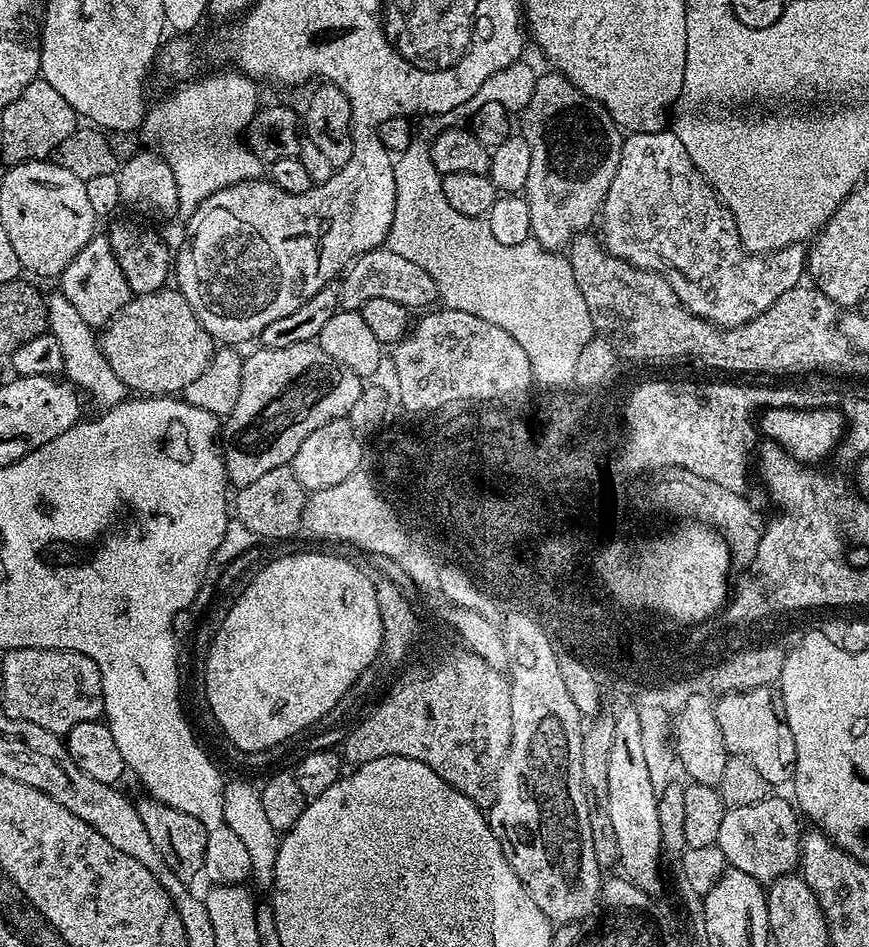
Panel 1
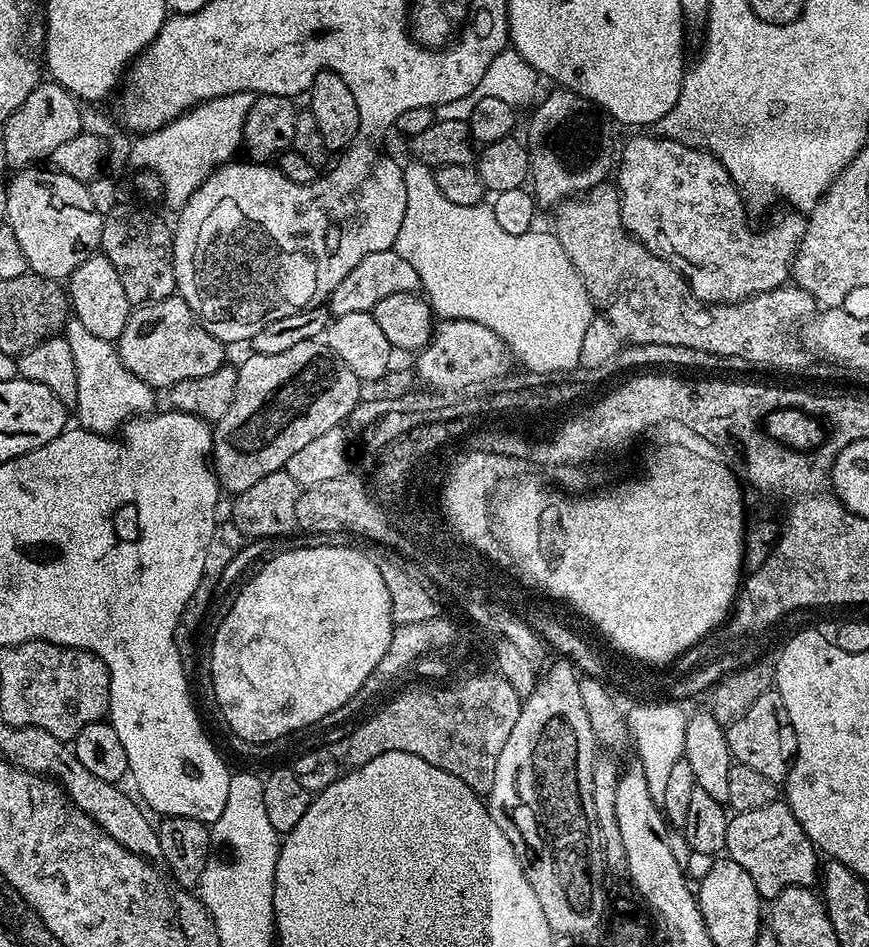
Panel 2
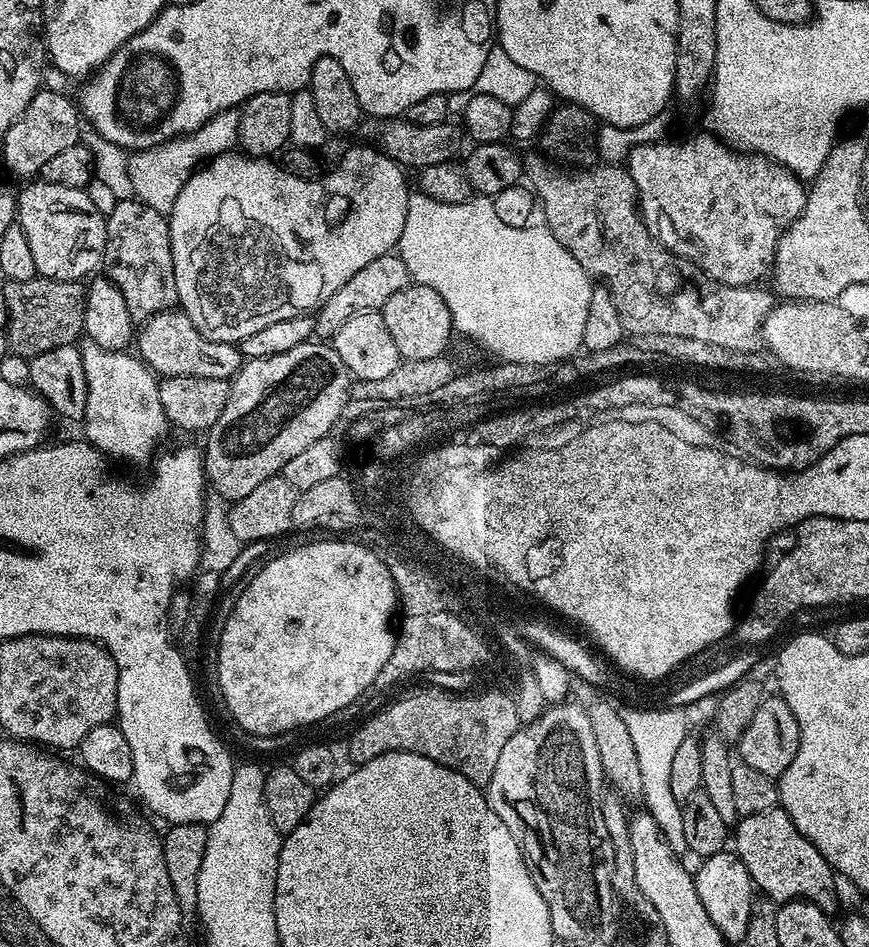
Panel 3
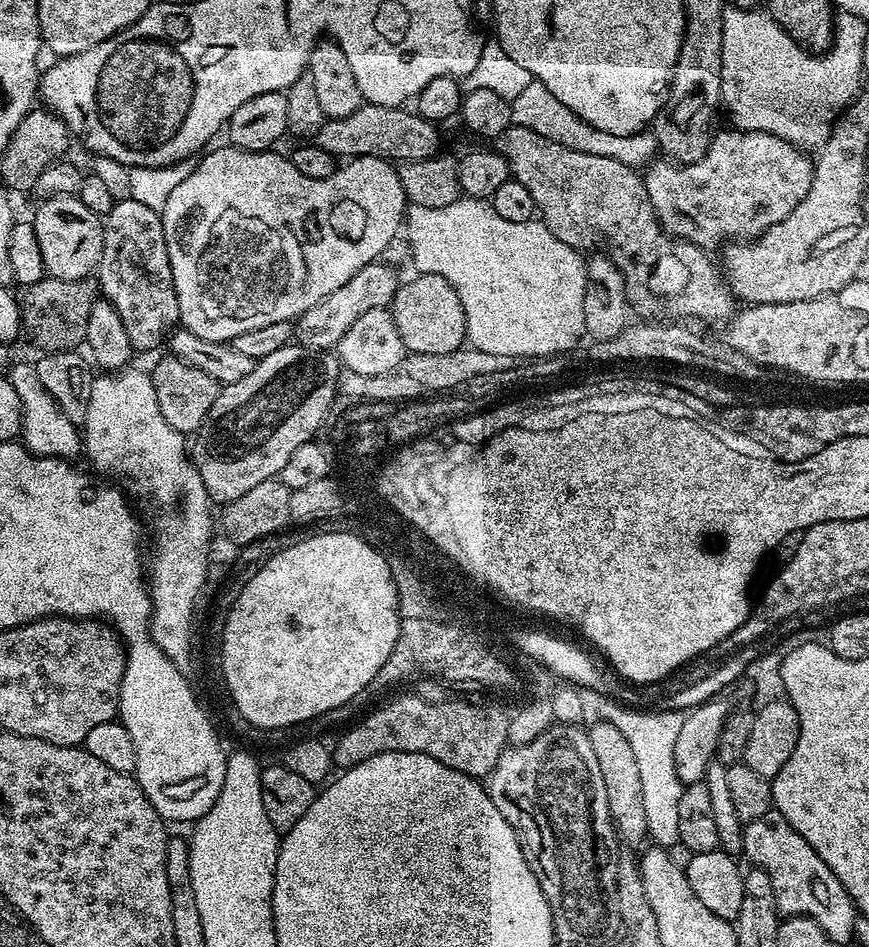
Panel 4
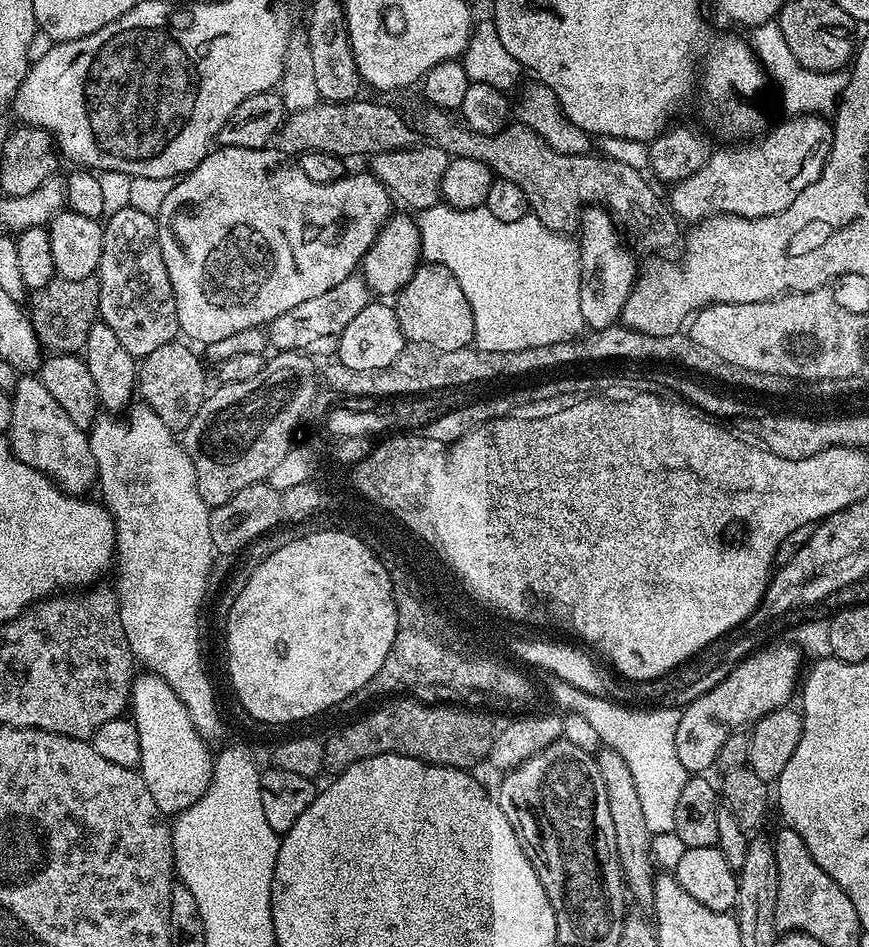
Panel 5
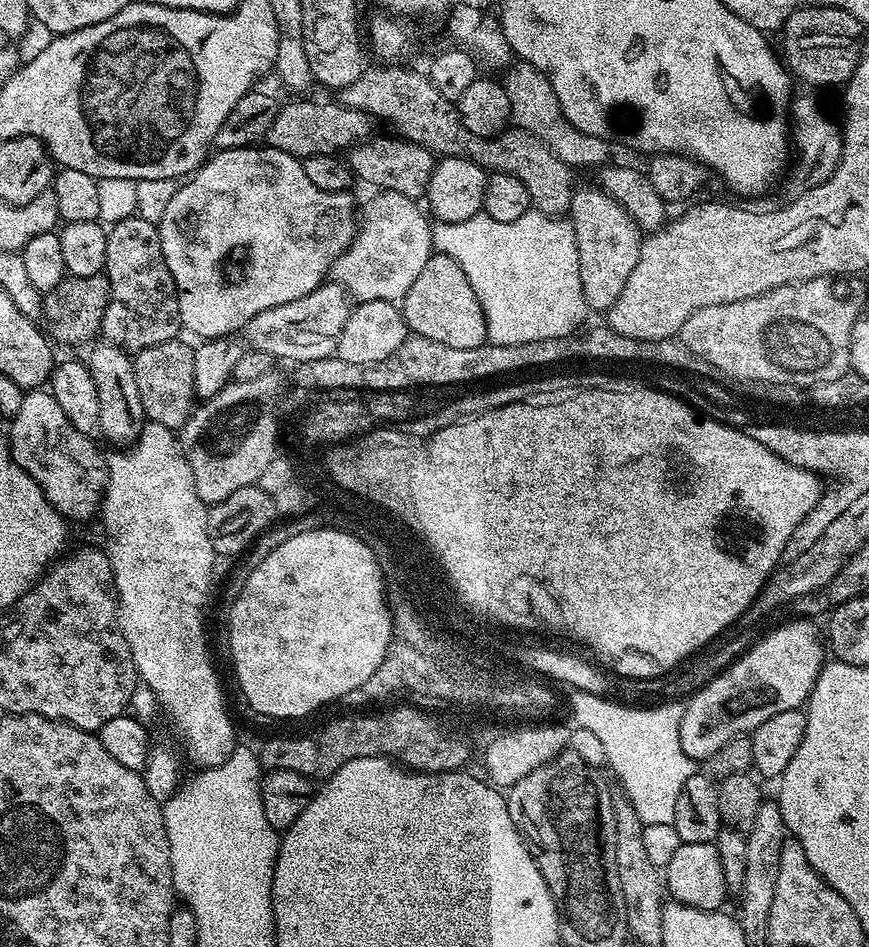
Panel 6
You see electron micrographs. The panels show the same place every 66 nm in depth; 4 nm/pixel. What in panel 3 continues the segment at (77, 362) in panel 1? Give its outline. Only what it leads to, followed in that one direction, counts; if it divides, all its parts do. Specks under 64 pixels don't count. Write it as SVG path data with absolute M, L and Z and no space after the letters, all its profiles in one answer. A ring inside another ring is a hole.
M93 340L79 345L86 370L86 414L82 421L83 439L105 457L144 464L157 455L160 439L170 432L166 410L162 410L160 380L155 372L131 351L102 350Z

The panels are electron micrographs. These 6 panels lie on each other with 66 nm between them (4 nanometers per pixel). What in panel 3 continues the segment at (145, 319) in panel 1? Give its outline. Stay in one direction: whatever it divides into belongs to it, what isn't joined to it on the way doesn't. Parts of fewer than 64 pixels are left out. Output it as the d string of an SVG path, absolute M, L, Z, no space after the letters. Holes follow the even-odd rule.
M180 310L158 312L143 321L135 333L134 348L140 359L160 378L193 376L231 381L240 371L242 363L240 349L236 344L206 338Z

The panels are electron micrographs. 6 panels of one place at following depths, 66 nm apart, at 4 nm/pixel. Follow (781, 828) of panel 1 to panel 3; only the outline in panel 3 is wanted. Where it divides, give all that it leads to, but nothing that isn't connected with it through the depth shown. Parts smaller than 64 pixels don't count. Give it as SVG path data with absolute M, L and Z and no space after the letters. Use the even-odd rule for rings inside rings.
M777 806L739 817L734 828L734 851L746 866L753 885L779 906L787 900L809 900L829 914L835 913L838 877L818 850Z

